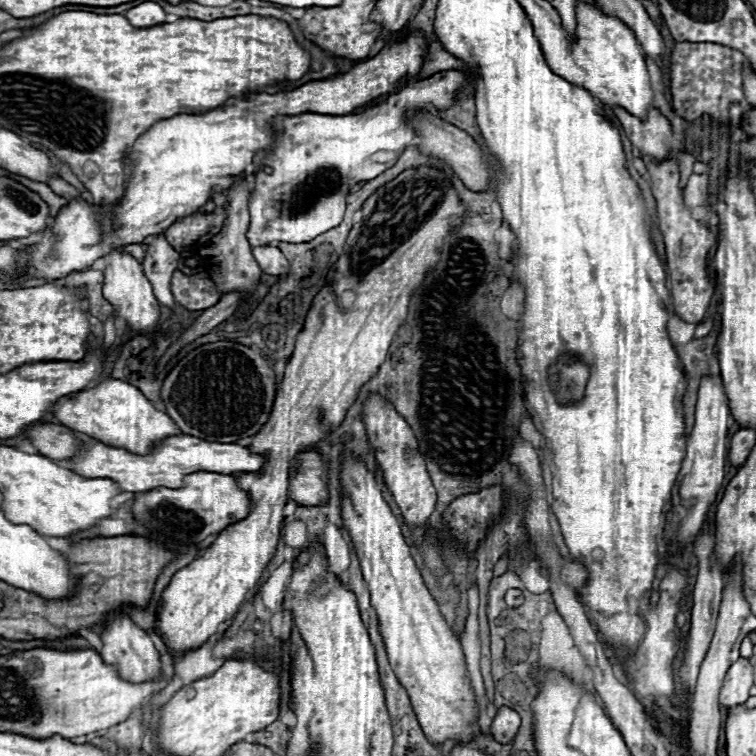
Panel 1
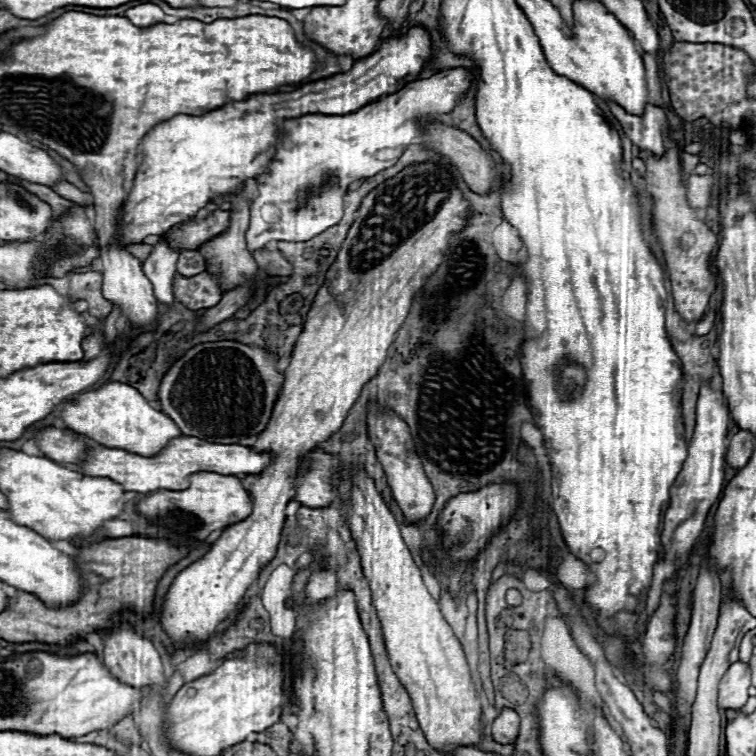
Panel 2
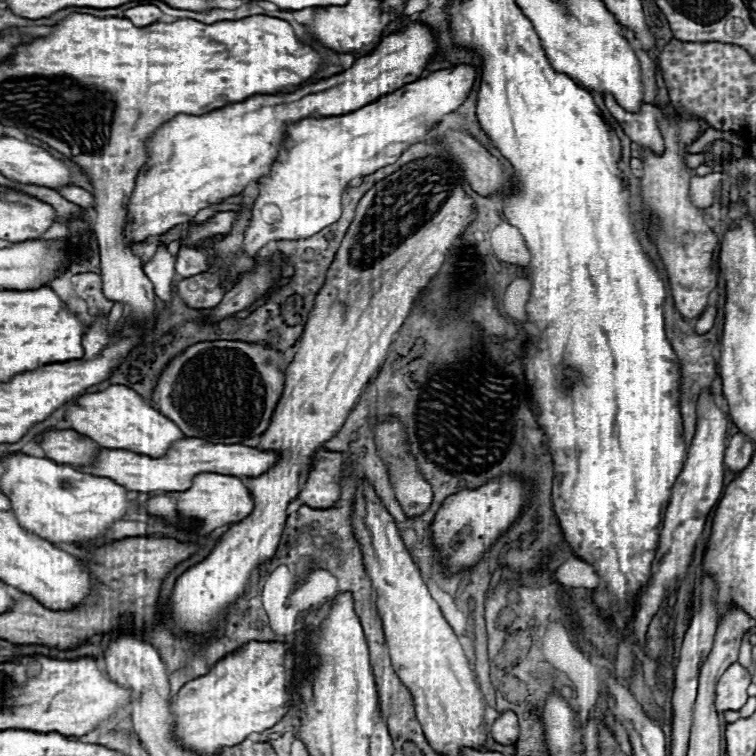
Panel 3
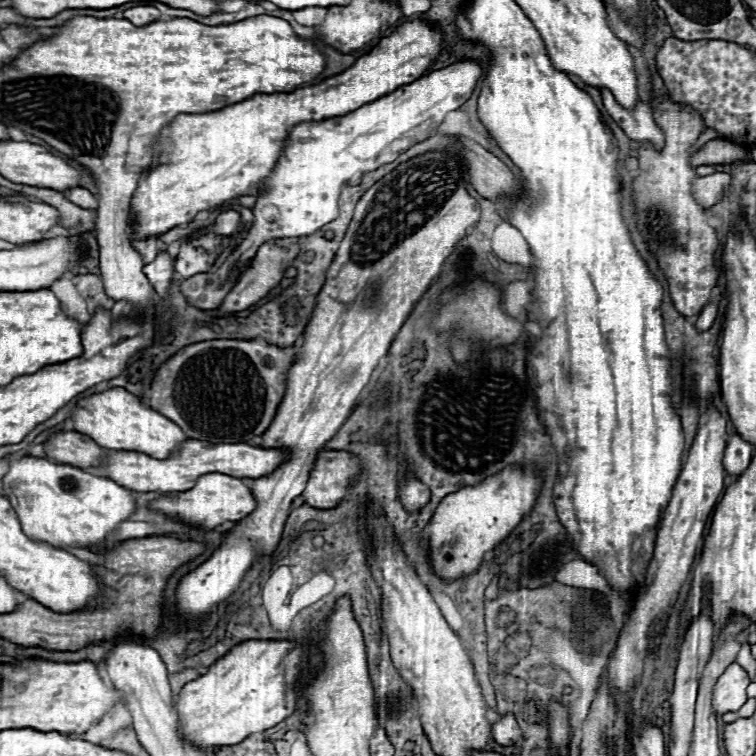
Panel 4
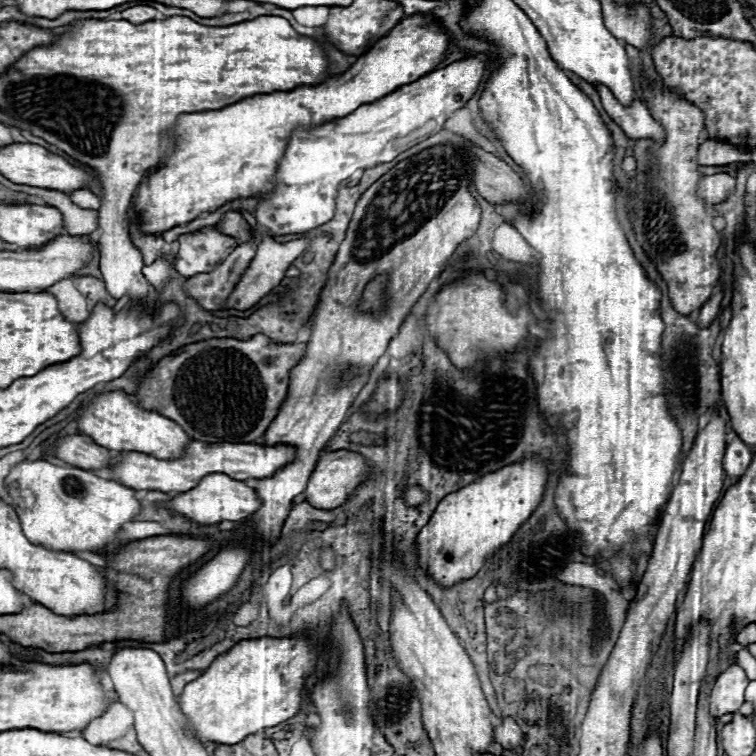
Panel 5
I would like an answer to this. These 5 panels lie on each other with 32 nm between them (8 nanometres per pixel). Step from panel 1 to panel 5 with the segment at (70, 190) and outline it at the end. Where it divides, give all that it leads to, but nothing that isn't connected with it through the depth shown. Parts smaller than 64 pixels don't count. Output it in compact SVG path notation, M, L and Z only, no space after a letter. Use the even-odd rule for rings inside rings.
M74 190L74 192L70 192L70 200L74 204L78 204L80 208L90 208L90 210L98 210L100 208L98 196L94 196L90 190Z

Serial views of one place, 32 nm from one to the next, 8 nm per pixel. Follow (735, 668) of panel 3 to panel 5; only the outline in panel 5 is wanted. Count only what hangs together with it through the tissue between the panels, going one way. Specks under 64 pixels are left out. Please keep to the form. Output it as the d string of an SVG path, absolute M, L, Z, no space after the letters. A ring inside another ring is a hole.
M730 664L716 680L710 690L710 712L712 716L724 716L728 712L738 712L744 704L744 690L748 686L746 672L738 664Z

